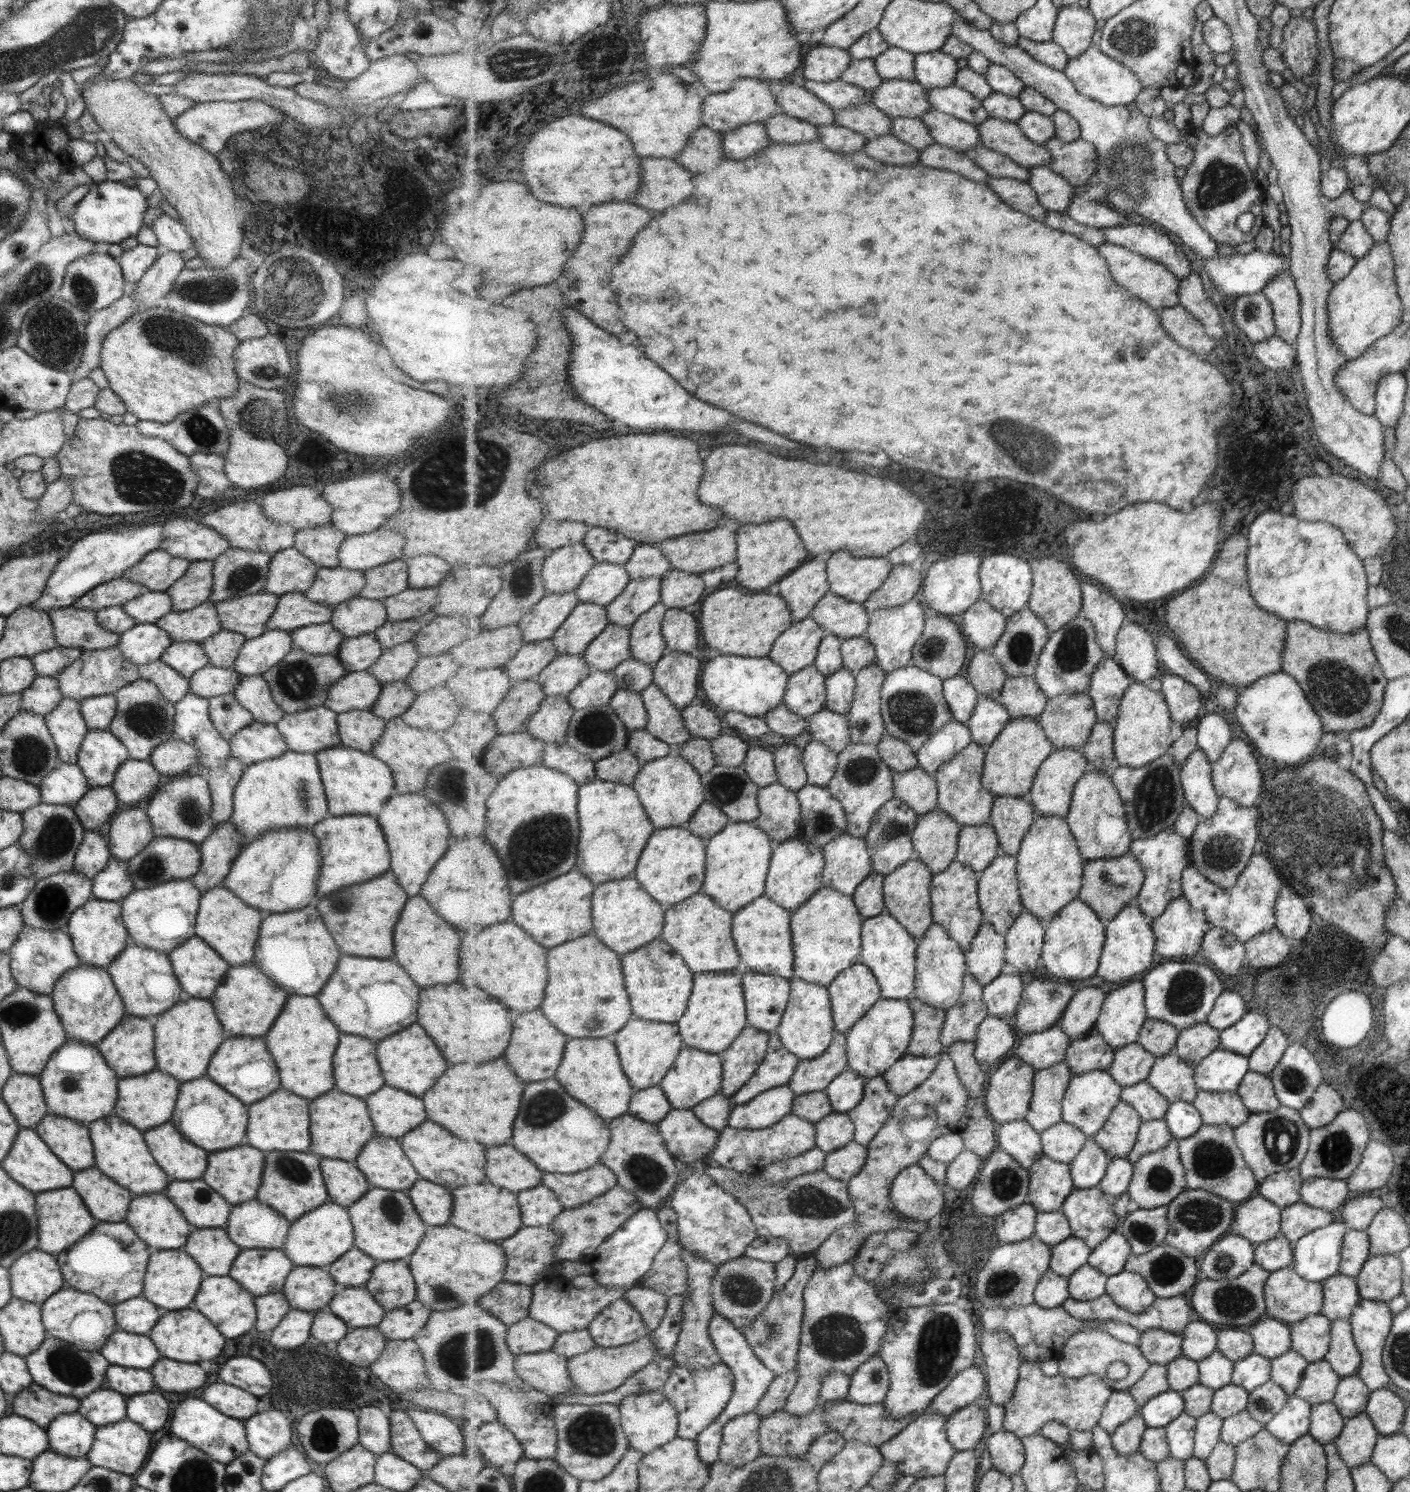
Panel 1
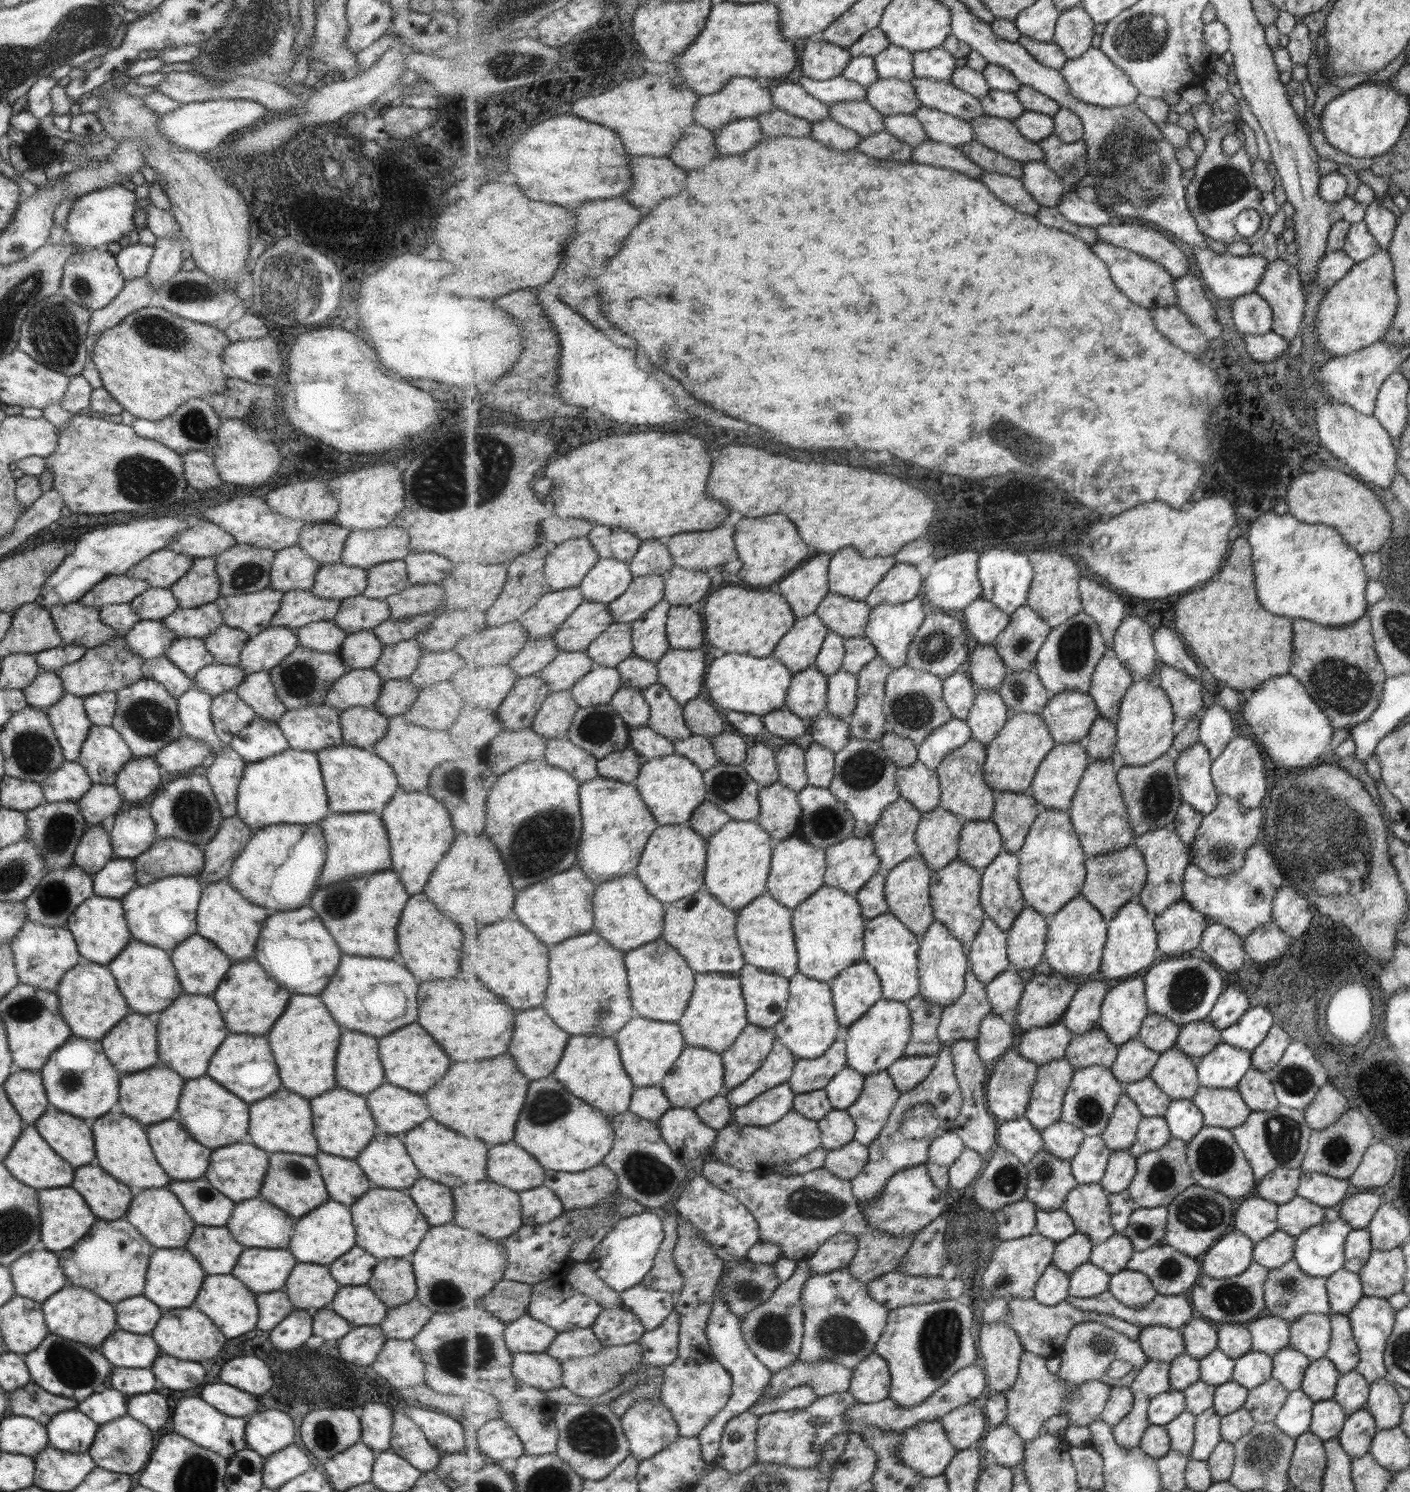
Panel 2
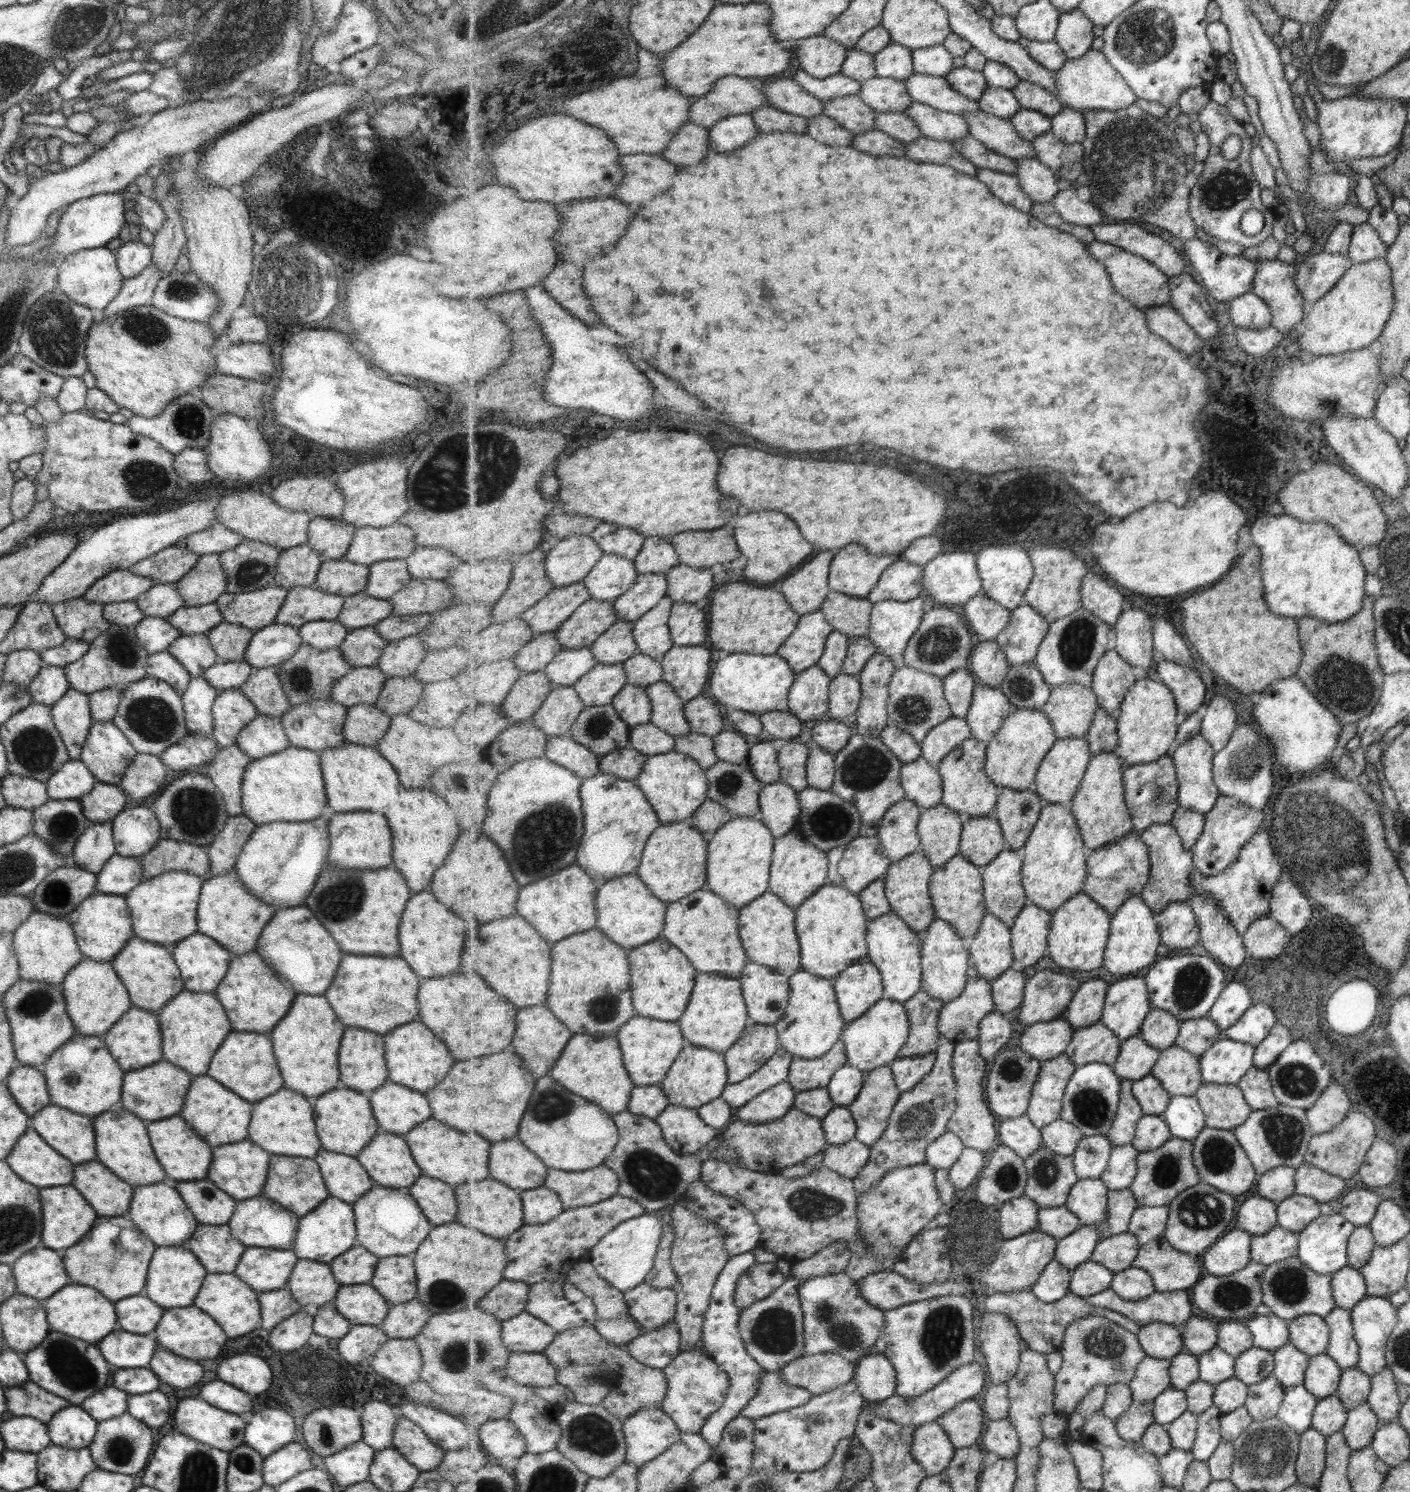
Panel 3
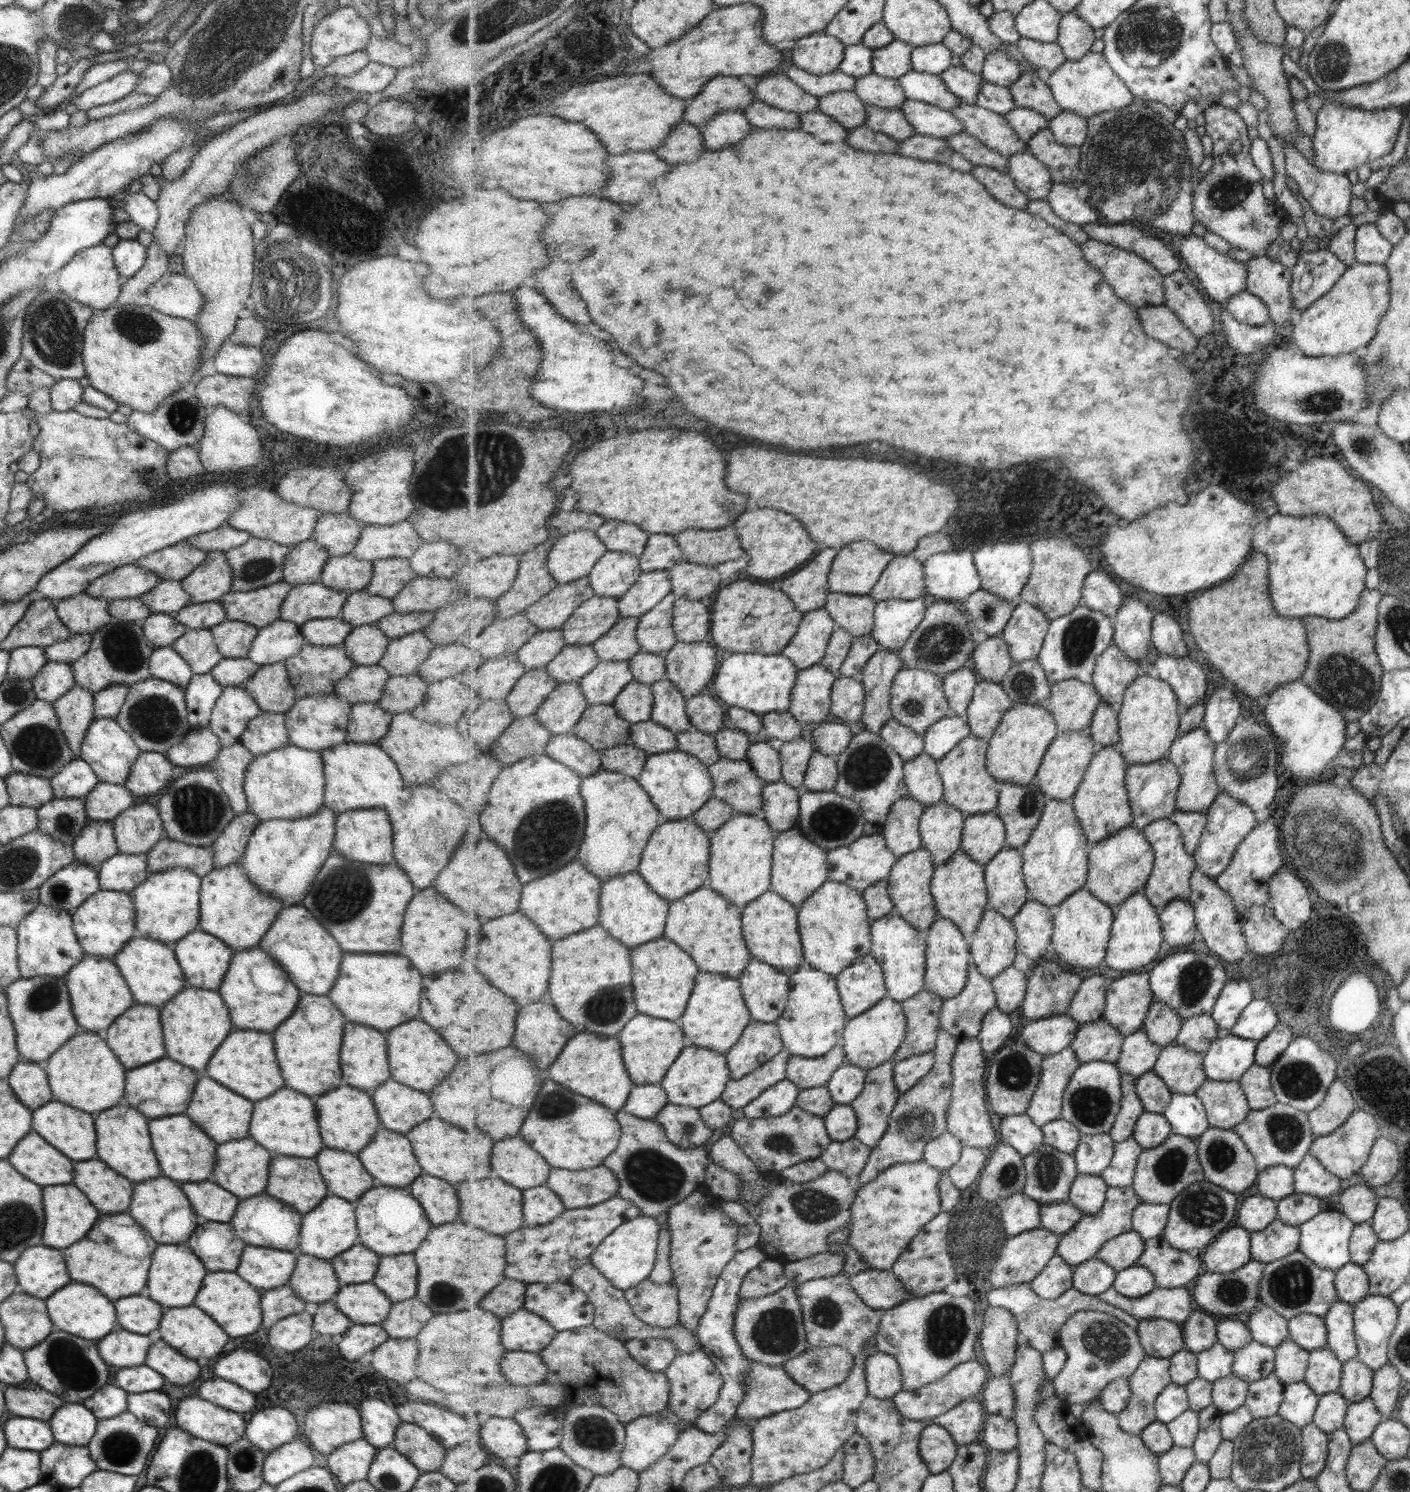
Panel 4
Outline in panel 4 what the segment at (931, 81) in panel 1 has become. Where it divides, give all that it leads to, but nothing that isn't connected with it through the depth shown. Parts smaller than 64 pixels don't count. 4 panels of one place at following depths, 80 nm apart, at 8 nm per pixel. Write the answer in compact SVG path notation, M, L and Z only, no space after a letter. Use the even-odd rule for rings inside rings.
M943 43L917 46L912 50L912 63L919 72L940 75L951 66L952 50Z

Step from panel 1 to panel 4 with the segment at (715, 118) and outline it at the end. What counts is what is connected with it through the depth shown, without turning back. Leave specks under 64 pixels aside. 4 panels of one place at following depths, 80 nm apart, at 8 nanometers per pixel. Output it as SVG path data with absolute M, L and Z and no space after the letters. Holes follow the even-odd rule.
M721 74L689 100L684 120L701 128L720 112L728 109L744 112L757 100L754 90L739 81L739 77Z

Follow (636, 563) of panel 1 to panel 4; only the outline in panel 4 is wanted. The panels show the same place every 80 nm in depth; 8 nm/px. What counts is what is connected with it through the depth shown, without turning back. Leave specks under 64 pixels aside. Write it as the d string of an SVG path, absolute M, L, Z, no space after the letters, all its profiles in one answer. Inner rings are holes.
M650 533L646 550L640 556L640 567L643 572L670 571L683 560L683 550L674 535Z

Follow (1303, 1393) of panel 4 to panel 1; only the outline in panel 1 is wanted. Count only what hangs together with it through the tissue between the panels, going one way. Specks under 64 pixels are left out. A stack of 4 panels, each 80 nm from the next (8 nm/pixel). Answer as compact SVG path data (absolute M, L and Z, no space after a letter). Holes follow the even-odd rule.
M1291 1394L1280 1412L1264 1424L1264 1427L1281 1442L1287 1442L1290 1445L1296 1438L1308 1434L1310 1424L1311 1405Z

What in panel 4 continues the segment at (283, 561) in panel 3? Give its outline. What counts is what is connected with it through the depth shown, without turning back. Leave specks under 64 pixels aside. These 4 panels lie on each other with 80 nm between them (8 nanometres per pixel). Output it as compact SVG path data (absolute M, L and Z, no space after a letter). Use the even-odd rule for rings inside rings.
M309 539L297 544L285 553L282 562L282 581L292 586L319 582L322 566L328 557L314 540Z

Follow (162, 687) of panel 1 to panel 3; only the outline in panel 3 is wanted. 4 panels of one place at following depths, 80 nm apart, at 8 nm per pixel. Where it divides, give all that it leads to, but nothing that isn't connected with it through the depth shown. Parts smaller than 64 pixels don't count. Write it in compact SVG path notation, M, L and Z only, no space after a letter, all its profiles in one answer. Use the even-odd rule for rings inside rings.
M166 650L150 654L145 670L147 677L166 682L179 695L183 694L190 681L189 673Z

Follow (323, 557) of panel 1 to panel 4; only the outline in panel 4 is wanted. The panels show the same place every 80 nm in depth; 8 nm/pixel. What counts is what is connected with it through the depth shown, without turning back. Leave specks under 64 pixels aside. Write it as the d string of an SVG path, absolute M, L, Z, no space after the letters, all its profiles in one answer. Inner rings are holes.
M342 511L337 514L320 513L313 525L310 539L331 556L345 556L357 544L357 537L363 524L353 520Z

